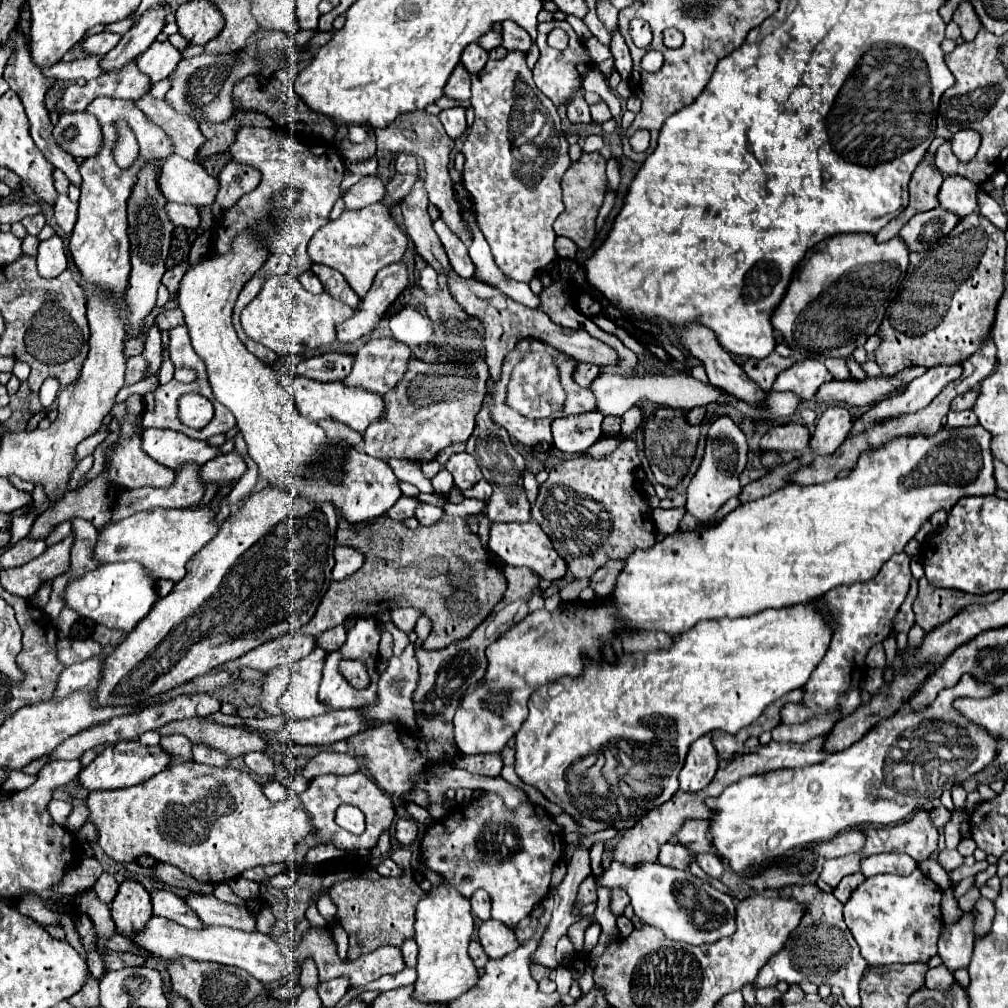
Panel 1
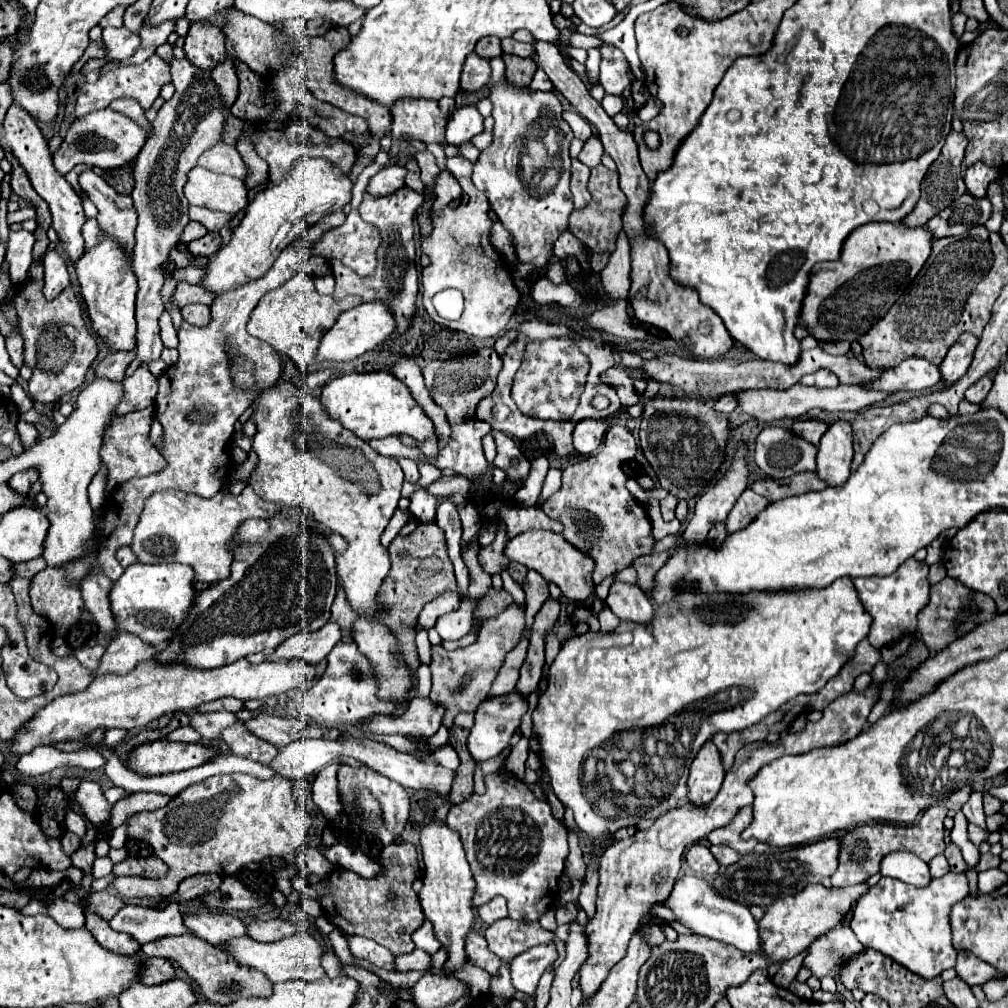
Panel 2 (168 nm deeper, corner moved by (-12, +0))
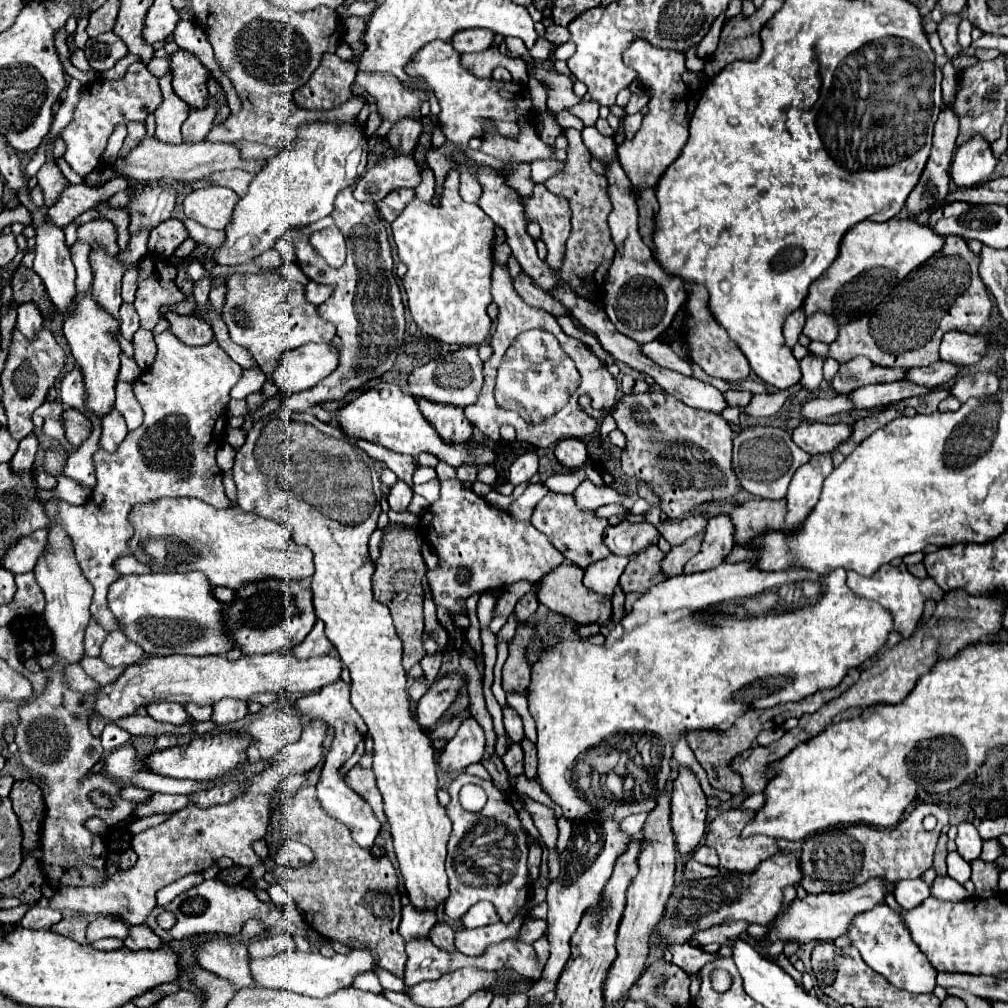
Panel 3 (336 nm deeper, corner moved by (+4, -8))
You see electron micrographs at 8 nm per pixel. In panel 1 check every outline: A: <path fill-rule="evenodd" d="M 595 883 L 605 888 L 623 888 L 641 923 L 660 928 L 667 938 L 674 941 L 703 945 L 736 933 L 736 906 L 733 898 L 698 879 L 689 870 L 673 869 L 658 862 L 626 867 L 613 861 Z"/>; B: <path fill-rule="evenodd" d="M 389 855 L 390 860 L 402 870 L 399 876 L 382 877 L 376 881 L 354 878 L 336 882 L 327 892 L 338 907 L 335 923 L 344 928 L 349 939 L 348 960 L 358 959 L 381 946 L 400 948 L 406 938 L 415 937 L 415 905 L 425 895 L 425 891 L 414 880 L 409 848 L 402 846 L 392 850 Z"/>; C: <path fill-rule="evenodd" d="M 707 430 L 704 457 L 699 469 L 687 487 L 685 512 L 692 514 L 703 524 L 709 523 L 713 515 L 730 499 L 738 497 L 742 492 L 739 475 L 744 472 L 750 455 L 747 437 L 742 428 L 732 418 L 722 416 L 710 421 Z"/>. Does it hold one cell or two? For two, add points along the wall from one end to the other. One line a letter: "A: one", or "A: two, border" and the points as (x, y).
A: one
B: one
C: one

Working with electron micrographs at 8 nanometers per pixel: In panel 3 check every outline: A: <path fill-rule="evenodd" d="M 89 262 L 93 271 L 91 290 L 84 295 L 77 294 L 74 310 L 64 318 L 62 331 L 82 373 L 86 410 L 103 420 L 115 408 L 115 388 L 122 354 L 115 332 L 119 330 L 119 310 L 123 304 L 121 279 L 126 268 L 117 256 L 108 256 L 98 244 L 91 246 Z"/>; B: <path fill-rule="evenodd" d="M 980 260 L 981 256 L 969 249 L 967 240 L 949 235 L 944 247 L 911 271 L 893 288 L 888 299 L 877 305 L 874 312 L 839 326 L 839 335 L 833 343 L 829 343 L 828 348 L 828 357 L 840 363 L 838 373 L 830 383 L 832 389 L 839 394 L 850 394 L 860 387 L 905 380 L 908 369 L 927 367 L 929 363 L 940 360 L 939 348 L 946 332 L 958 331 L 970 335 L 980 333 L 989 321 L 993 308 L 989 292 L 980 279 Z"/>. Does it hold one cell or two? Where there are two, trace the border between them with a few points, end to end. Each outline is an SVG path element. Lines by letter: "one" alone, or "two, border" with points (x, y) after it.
A: two, border (90, 291), (97, 304), (118, 321)
B: two, border (840, 365), (851, 358), (862, 355), (869, 358), (875, 364), (907, 369)

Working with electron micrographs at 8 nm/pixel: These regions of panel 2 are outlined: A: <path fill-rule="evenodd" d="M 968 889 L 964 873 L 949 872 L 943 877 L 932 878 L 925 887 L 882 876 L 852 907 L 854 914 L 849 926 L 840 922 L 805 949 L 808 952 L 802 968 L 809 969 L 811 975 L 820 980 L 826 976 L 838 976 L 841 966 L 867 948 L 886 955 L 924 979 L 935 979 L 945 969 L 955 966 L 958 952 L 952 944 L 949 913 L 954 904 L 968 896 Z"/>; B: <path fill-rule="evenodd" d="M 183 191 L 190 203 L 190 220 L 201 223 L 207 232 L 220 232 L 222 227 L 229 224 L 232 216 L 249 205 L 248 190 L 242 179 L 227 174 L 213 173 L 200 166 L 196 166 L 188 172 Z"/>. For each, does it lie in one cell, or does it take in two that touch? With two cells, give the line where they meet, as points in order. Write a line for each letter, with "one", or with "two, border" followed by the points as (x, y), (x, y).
A: two, border (849, 925), (855, 936), (866, 947)
B: two, border (190, 205), (205, 206), (227, 212), (231, 216)

